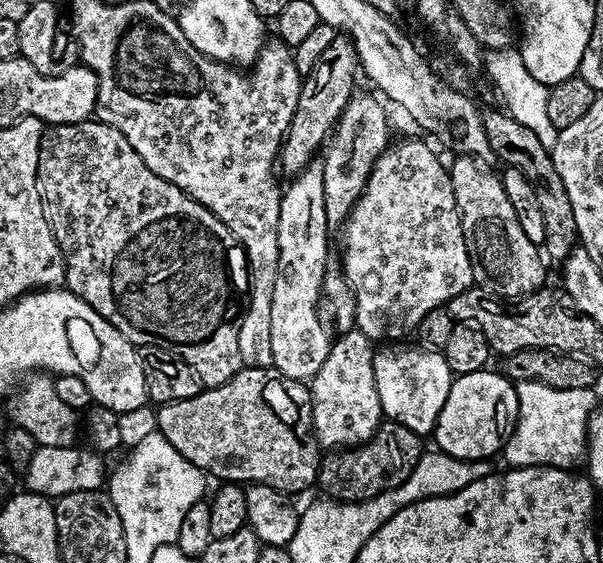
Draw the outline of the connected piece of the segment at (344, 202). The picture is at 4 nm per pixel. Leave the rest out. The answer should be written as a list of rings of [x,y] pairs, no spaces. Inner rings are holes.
[[[353,95],[352,101],[346,106],[346,110],[340,115],[340,120],[330,137],[327,145],[328,157],[322,160],[324,165],[324,197],[326,198],[326,218],[329,225],[340,226],[348,219],[348,215],[354,210],[358,198],[364,192],[366,182],[374,170],[376,160],[390,147],[388,141],[388,112],[372,96]]]

